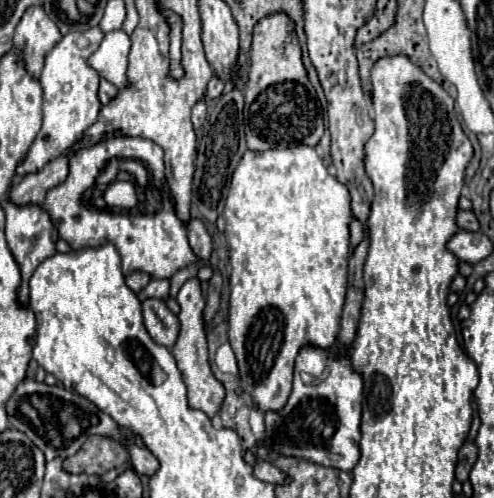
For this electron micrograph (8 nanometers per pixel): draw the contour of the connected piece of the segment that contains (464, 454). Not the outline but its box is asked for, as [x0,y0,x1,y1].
[456,442,478,482]

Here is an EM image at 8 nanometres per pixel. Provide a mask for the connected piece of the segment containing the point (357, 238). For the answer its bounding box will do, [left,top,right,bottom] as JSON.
[349,218,364,248]

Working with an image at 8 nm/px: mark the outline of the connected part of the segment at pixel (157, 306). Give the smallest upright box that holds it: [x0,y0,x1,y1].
[142,298,180,348]

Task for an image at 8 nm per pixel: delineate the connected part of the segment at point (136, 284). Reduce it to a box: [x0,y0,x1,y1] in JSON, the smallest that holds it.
[126,272,150,292]

